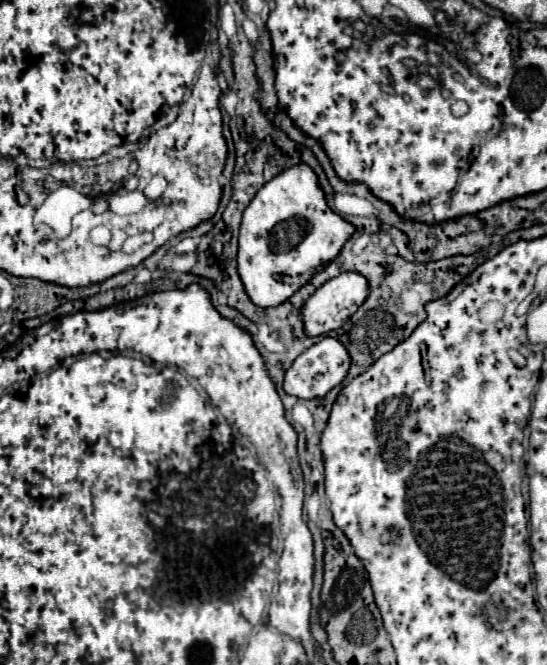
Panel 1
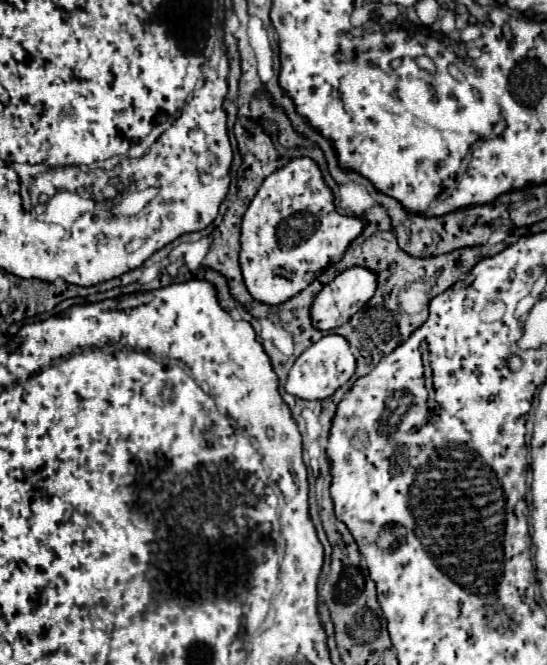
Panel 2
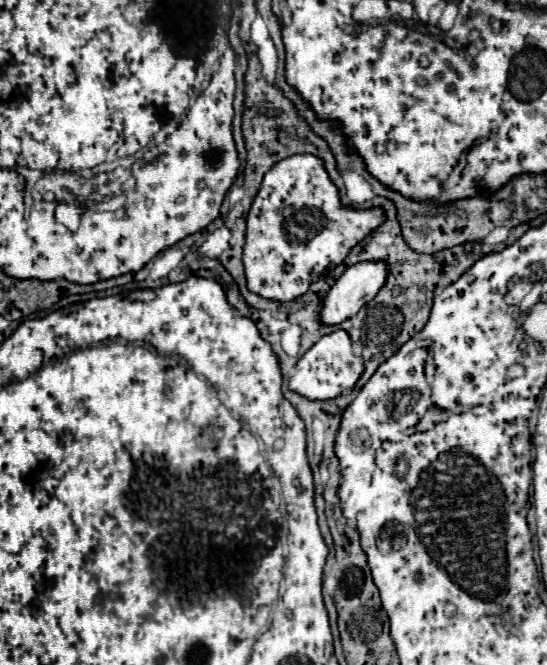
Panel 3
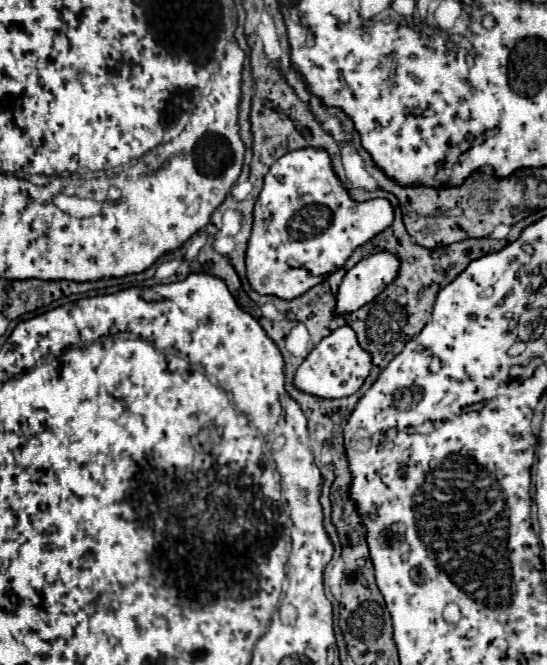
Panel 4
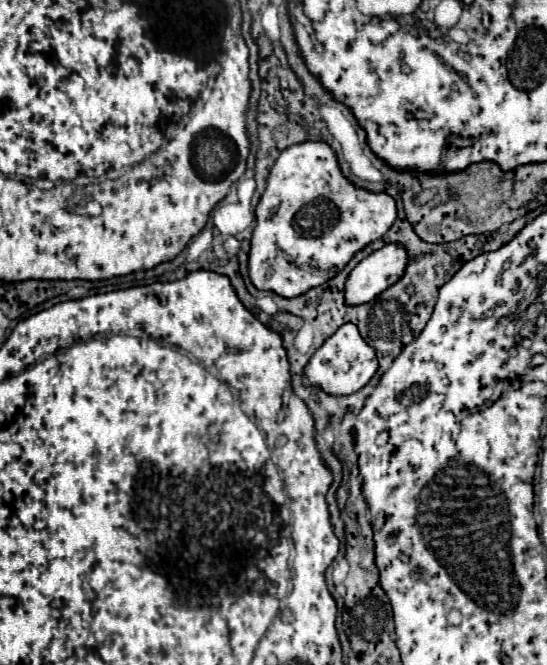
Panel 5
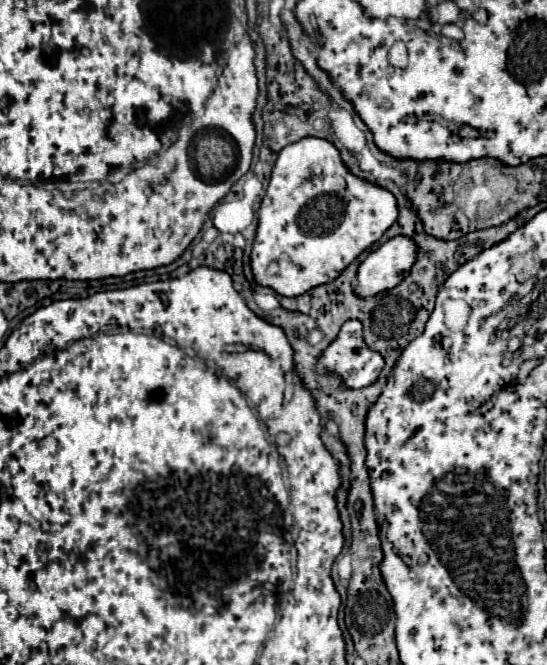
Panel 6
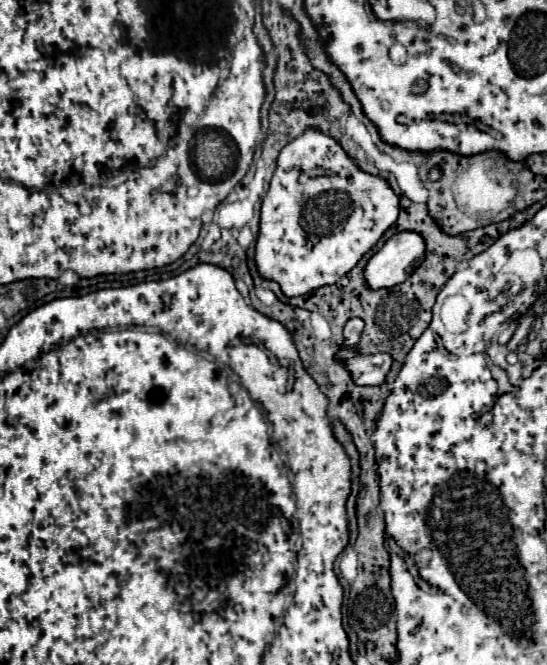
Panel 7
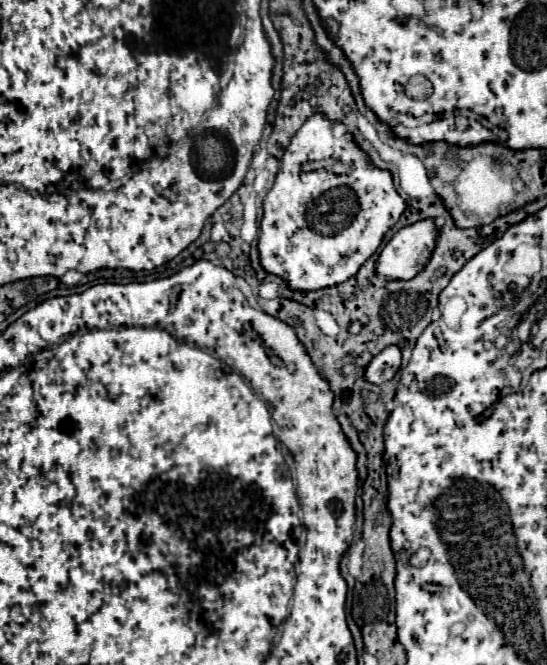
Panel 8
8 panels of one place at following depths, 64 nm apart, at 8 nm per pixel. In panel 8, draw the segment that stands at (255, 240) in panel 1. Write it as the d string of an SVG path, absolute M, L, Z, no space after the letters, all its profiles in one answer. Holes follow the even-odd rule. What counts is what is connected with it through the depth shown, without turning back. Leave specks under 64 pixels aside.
M326 116L308 118L294 134L276 176L272 190L264 200L264 218L260 222L260 262L266 272L284 278L290 290L318 290L346 282L378 250L384 234L398 222L406 210L406 200L396 192L392 172L376 168L370 156L354 142L354 134L334 136L338 122Z

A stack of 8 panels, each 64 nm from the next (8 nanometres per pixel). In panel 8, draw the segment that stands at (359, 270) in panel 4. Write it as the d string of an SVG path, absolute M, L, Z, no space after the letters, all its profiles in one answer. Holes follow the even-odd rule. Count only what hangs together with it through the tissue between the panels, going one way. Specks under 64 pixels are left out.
M432 218L398 230L384 246L376 272L386 280L410 280L430 260L438 240L438 226Z

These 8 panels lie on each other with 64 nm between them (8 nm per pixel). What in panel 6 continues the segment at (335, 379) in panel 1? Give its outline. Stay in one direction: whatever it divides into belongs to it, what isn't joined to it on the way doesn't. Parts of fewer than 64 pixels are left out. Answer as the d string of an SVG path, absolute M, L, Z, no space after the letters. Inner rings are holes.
M348 320L338 338L324 350L324 356L320 356L320 364L326 372L344 376L348 388L364 388L378 380L384 358L362 342L360 320Z

